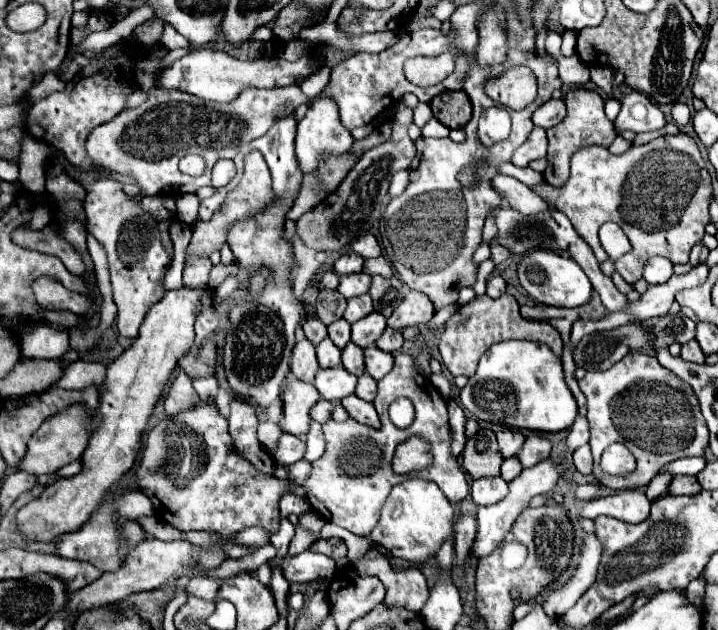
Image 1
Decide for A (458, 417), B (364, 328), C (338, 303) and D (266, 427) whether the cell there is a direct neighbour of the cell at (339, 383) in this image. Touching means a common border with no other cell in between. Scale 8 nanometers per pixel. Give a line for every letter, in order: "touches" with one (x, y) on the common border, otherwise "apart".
A: apart
B: apart
C: apart
D: apart

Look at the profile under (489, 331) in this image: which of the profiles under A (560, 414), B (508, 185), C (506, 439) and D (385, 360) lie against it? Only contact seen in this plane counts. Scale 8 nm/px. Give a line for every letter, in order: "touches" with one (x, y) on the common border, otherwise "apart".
A: touches (517, 339)
B: apart
C: apart
D: apart

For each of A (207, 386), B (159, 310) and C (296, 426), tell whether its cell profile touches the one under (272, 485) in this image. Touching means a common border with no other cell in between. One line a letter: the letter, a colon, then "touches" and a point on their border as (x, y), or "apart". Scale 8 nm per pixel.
A: touches (209, 402)
B: touches (142, 442)
C: apart

